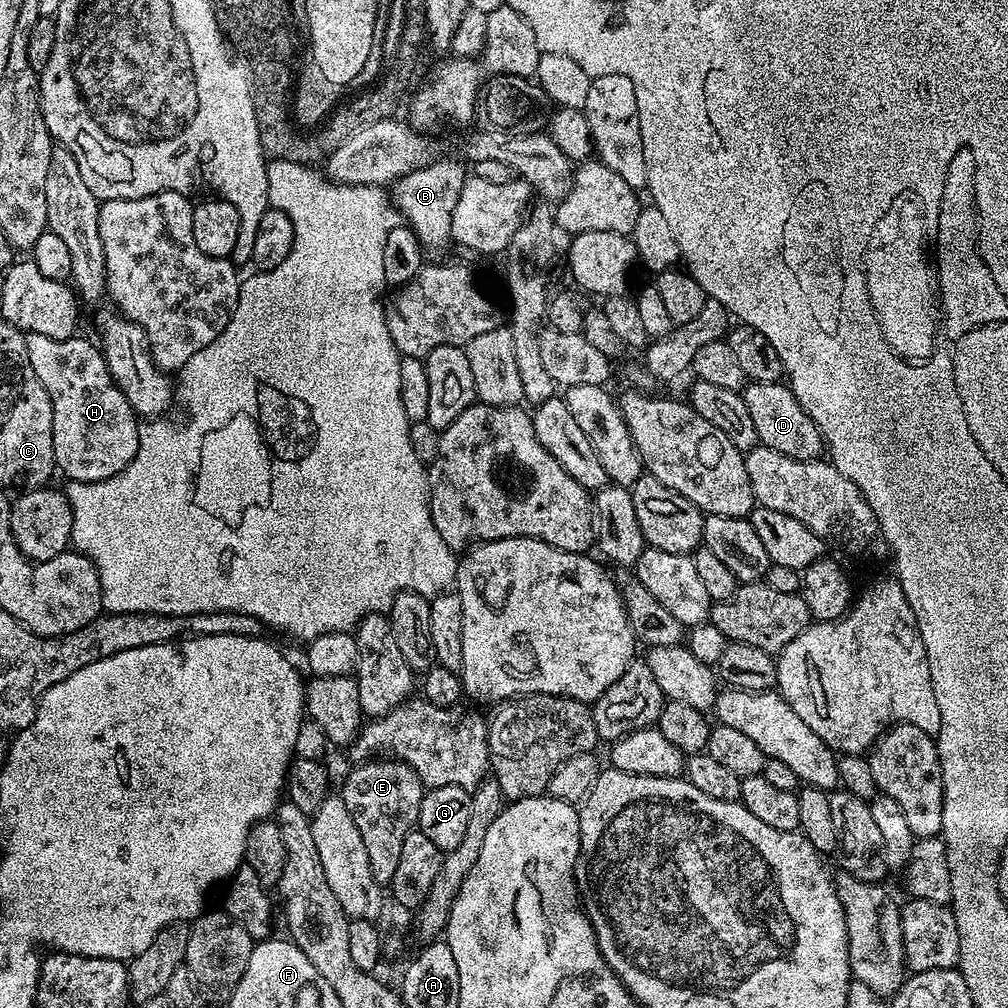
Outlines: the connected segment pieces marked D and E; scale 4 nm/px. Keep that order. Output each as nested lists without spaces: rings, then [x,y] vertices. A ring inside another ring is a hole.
[[[752,382],[743,389],[742,395],[746,410],[750,410],[750,422],[754,422],[756,439],[763,447],[778,450],[795,460],[815,460],[825,451],[824,435],[792,396],[787,383]]]
[[[373,758],[360,762],[344,780],[344,789],[338,795],[346,802],[346,810],[350,810],[350,818],[354,818],[354,826],[358,826],[358,834],[362,834],[362,843],[366,845],[366,858],[370,862],[370,874],[381,886],[391,885],[394,870],[398,870],[398,861],[402,854],[402,842],[406,842],[406,834],[410,834],[418,825],[420,799],[426,791],[423,782],[414,774],[408,764],[395,758]]]

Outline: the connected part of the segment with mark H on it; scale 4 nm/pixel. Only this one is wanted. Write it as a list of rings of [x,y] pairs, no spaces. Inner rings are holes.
[[[46,334],[25,335],[26,350],[30,354],[30,366],[34,366],[34,374],[46,386],[52,403],[54,414],[54,458],[56,468],[68,475],[69,481],[98,482],[126,470],[130,462],[138,454],[138,434],[140,424],[136,411],[130,406],[126,394],[114,382],[108,364],[104,361],[104,353],[95,343],[80,340],[79,335],[69,340],[46,338]]]

